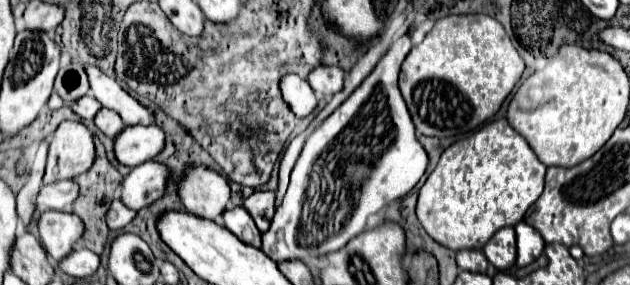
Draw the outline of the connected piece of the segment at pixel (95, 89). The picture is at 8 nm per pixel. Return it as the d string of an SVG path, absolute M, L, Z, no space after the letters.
M86 67L88 79L90 79L90 93L106 107L116 111L124 125L134 127L134 125L152 125L156 123L152 111L144 107L140 101L136 101L130 93L126 93L120 83L108 75L104 75L96 67Z

